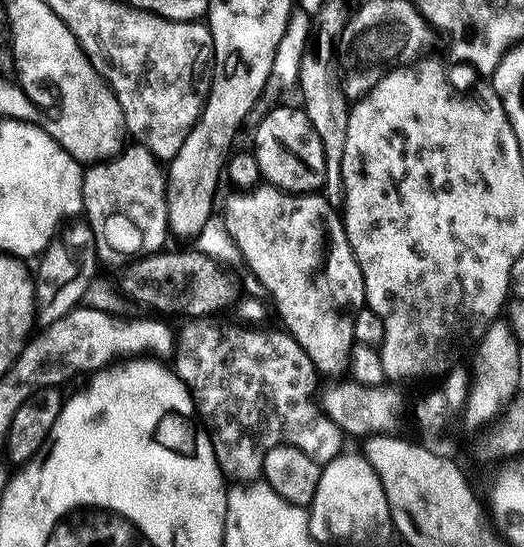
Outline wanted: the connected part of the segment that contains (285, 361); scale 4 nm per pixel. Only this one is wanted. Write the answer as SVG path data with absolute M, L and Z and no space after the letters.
M217 318L190 319L181 332L179 328L176 333L175 351L171 357L176 376L189 388L196 415L207 433L208 443L215 450L221 473L233 482L256 481L261 476L267 450L280 444L303 450L303 454L322 466L334 460L343 451L343 433L321 407L309 401L313 387L314 392L318 387L319 373L311 358L307 358L303 346L299 346L288 331L257 332L261 330L237 324L220 324Z

